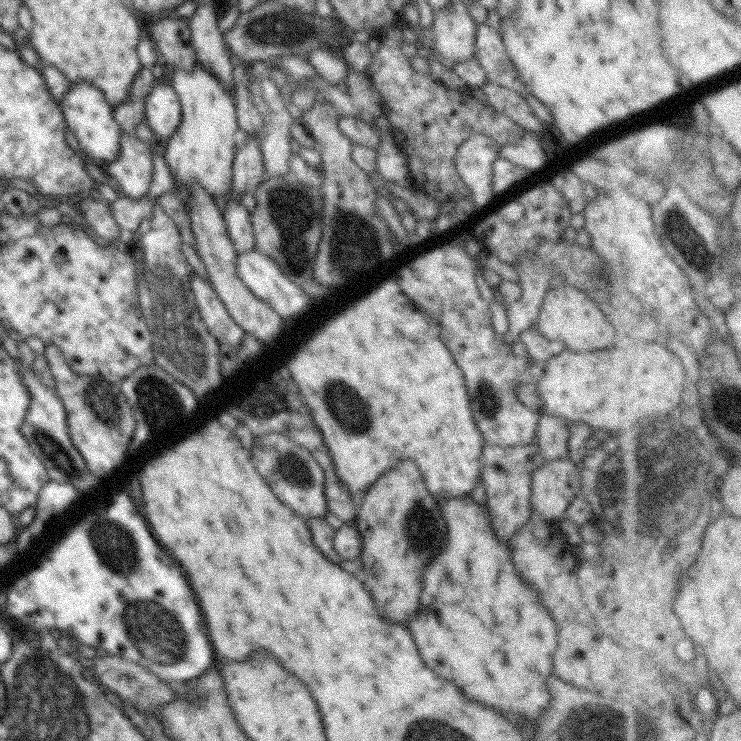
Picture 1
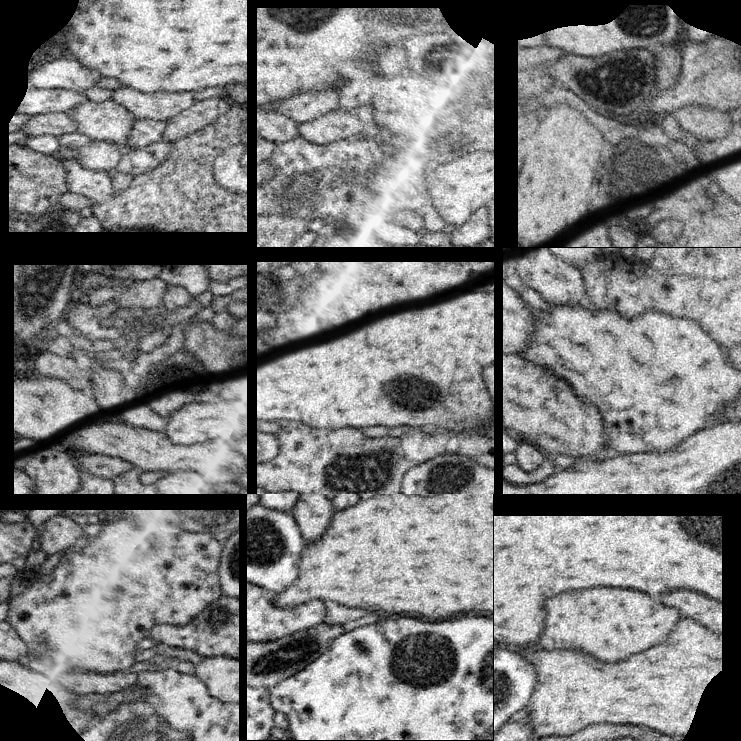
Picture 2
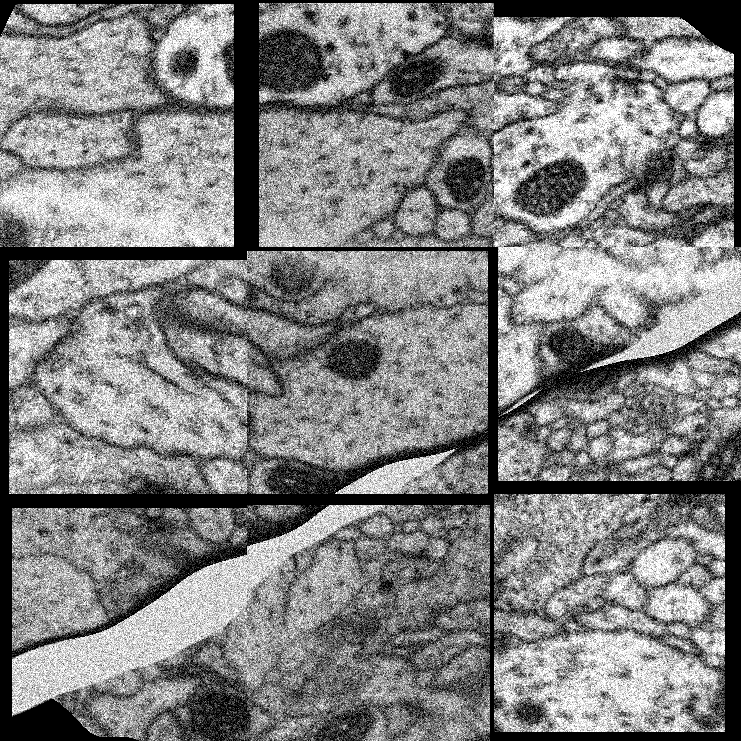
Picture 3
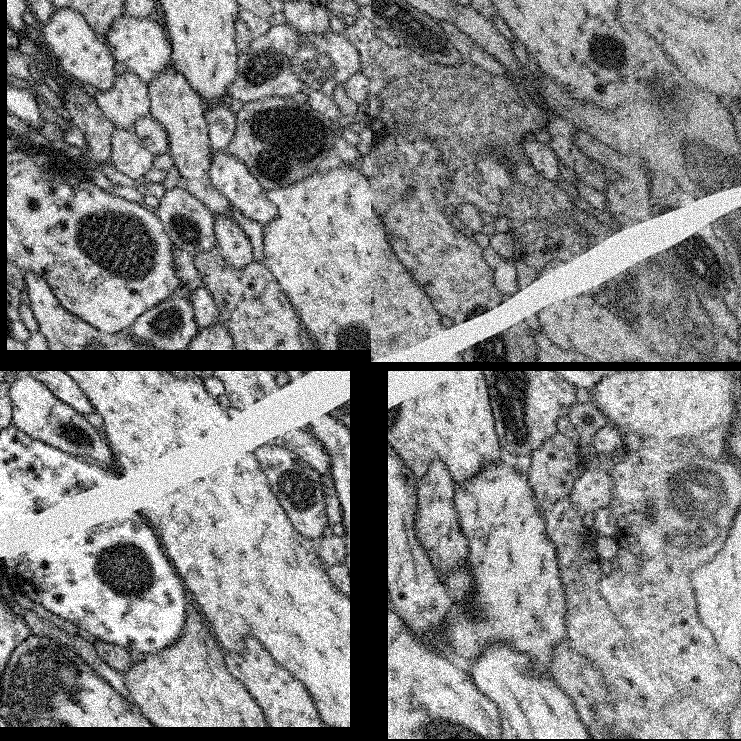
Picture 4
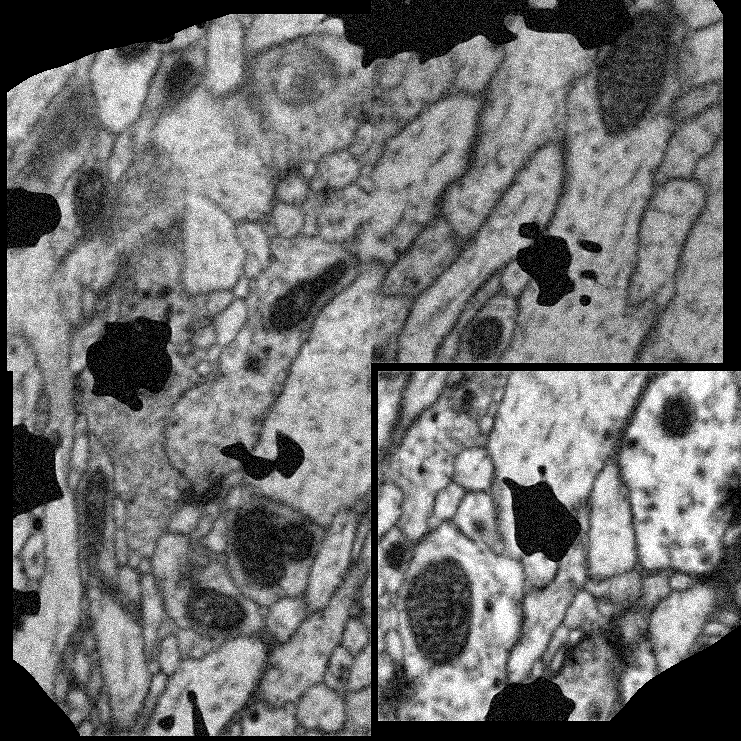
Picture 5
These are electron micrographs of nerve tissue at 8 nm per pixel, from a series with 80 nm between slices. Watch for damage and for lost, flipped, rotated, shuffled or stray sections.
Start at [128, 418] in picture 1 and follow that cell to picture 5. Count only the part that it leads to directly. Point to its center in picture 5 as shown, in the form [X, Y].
[543, 610]

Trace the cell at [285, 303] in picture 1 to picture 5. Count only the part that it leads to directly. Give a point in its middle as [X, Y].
[330, 568]

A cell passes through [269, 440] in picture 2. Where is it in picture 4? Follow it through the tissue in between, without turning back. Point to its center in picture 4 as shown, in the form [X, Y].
[231, 244]

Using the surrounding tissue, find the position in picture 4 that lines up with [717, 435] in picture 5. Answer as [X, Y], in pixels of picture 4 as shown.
[88, 593]

